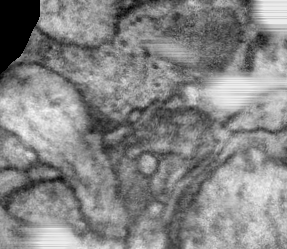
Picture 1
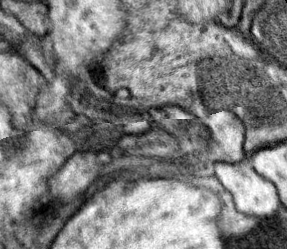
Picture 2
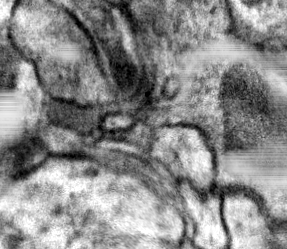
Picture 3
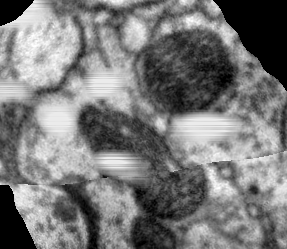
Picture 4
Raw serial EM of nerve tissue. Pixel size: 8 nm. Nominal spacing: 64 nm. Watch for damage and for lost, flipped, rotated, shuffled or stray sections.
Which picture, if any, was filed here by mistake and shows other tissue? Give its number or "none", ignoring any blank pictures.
4

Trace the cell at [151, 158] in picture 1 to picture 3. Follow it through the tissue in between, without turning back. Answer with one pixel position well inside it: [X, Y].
[112, 122]

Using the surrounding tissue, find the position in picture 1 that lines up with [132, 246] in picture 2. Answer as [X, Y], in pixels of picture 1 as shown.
[247, 238]

